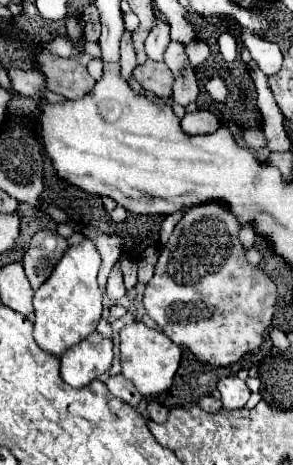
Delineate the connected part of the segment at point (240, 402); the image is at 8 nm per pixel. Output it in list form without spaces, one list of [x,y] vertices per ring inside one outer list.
[[[230,375],[230,377],[220,379],[218,381],[218,391],[222,393],[222,405],[228,411],[244,407],[246,401],[248,401],[248,397],[250,397],[250,389],[236,375]]]

